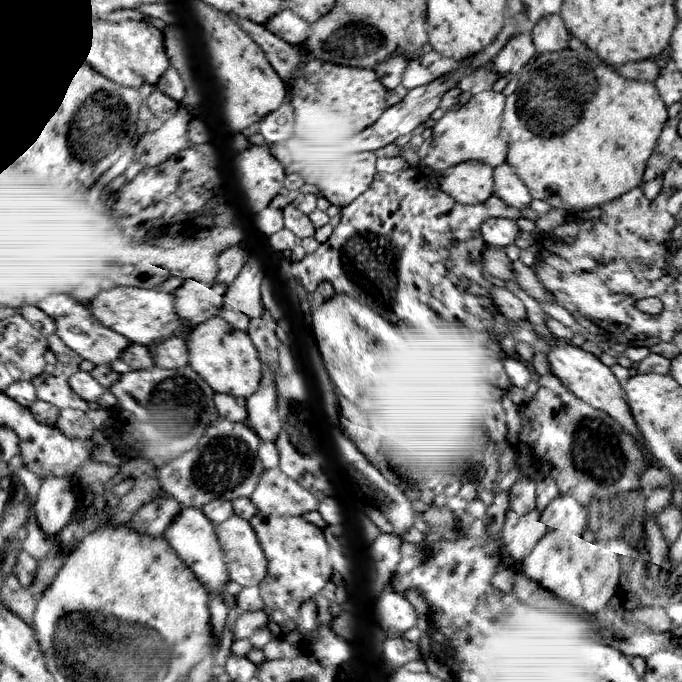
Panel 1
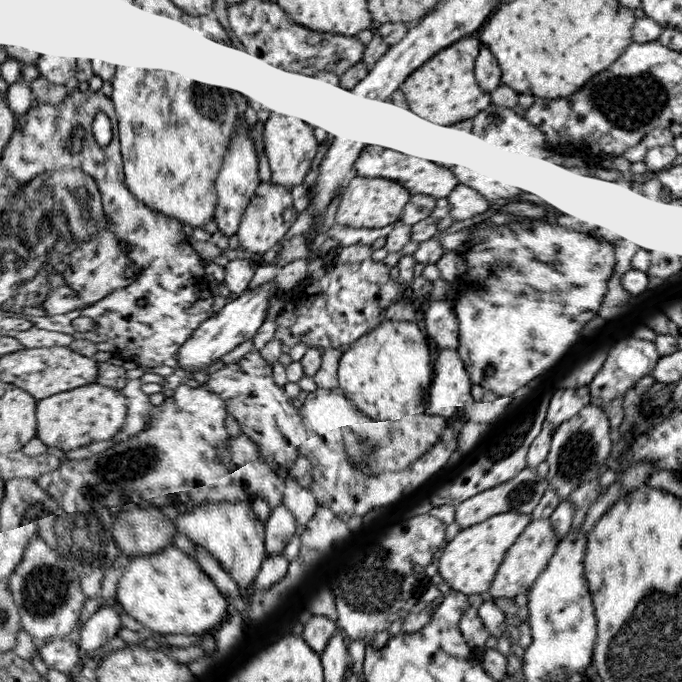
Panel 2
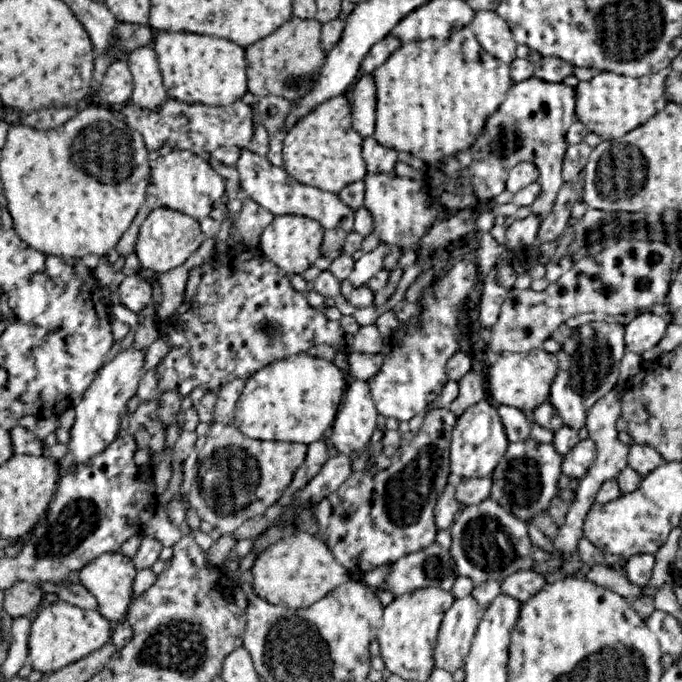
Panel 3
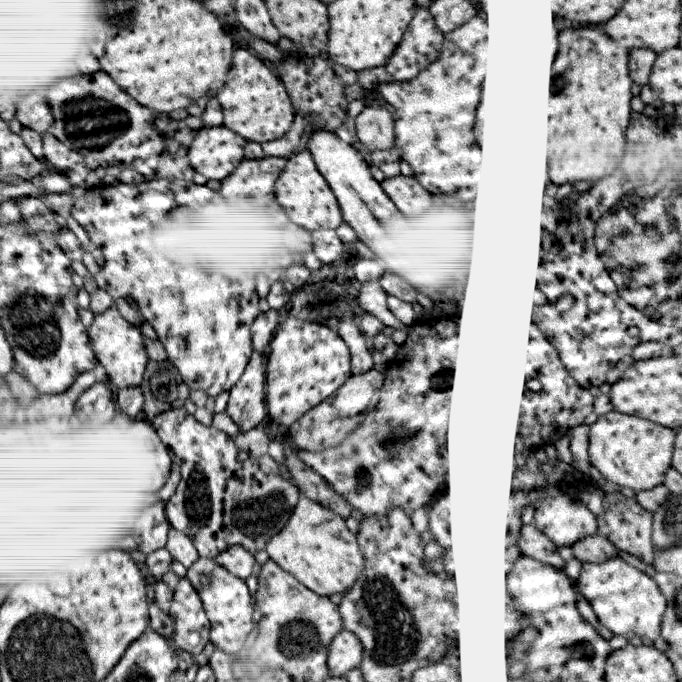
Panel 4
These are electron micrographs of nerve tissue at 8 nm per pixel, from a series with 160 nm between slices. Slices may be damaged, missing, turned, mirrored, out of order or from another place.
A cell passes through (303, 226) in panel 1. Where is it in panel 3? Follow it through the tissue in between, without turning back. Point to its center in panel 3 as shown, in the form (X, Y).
(371, 263)

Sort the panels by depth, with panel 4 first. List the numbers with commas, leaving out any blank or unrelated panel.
4, 2, 3, 1

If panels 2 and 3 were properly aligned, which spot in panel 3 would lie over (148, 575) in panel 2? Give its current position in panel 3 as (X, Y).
(40, 631)

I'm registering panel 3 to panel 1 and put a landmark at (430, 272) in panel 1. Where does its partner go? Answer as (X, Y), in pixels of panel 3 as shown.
(189, 341)

